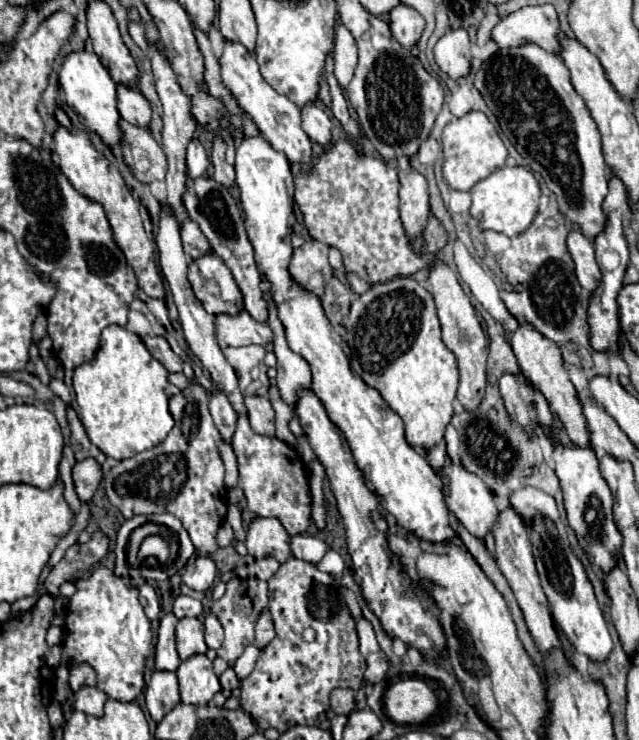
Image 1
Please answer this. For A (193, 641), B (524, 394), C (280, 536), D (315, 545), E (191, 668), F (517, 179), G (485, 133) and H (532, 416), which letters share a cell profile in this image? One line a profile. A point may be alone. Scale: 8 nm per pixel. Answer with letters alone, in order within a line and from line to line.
A
B H
C
D
E
F
G

